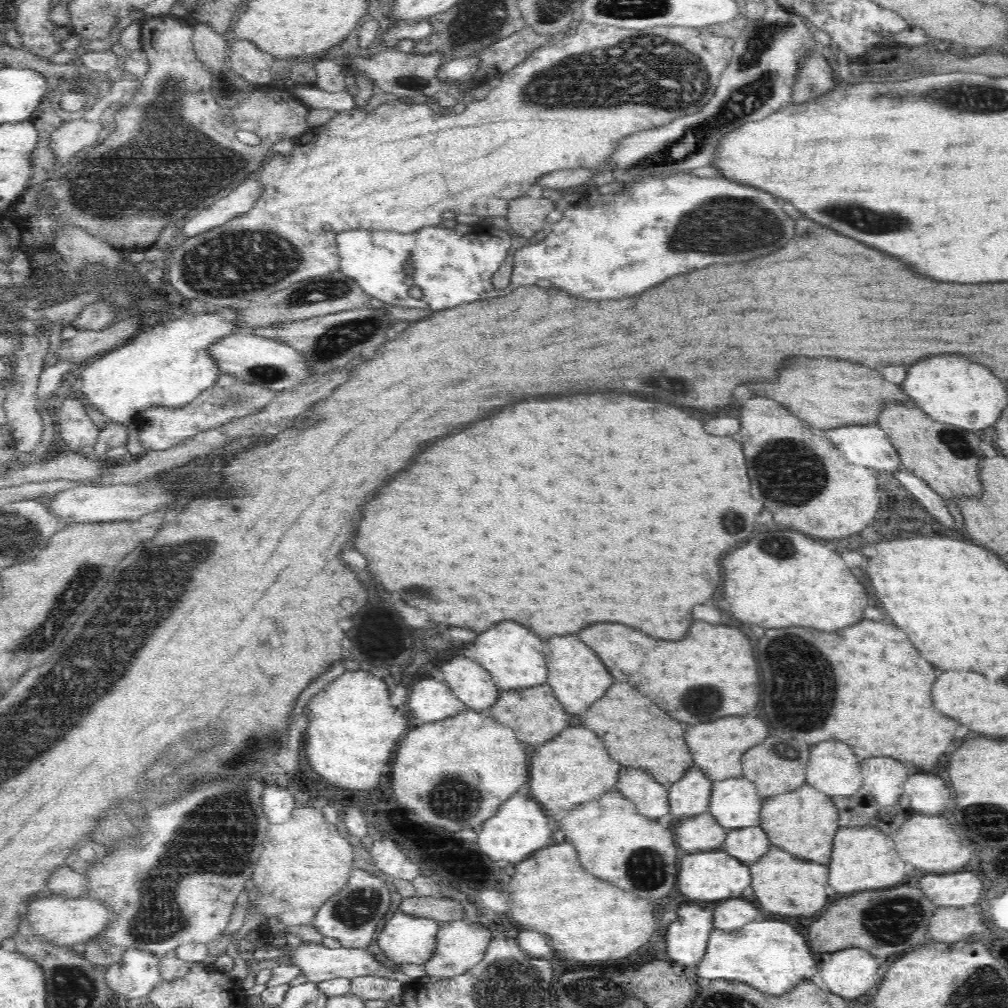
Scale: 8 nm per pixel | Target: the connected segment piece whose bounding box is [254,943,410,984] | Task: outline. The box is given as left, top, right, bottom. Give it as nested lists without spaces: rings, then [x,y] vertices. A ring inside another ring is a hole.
[[[302,943],[300,947],[292,948],[290,946],[274,947],[266,945],[262,948],[254,950],[254,959],[256,961],[277,959],[279,957],[286,957],[294,962],[295,966],[300,968],[301,973],[305,974],[309,981],[316,983],[320,981],[332,980],[332,978],[356,978],[356,976],[381,976],[382,978],[391,978],[406,984],[410,981],[408,975],[403,973],[400,968],[389,968],[385,966],[380,960],[376,960],[376,956],[364,949],[358,948],[336,948],[330,949],[323,946],[322,943],[305,944]]]

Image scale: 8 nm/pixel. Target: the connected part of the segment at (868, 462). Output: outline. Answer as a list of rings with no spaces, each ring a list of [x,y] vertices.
[[[844,425],[844,428],[824,430],[824,434],[848,456],[852,464],[886,470],[890,476],[902,468],[898,451],[877,425]]]

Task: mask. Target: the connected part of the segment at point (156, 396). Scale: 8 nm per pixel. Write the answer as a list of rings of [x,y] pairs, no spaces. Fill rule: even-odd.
[[[230,306],[230,308],[218,308],[218,310],[214,312],[200,313],[200,316],[184,317],[183,315],[178,315],[176,316],[178,320],[172,320],[172,317],[167,317],[170,318],[170,320],[163,319],[163,321],[159,322],[155,327],[148,327],[137,334],[134,334],[134,336],[123,345],[103,353],[103,356],[100,356],[100,358],[93,358],[90,364],[84,367],[80,376],[80,389],[84,398],[86,398],[88,404],[92,406],[92,408],[100,411],[100,414],[104,414],[104,416],[108,418],[108,422],[119,423],[126,427],[134,422],[136,414],[146,411],[149,407],[181,408],[186,404],[192,403],[198,396],[200,396],[200,394],[202,394],[202,392],[205,392],[209,386],[212,386],[212,384],[216,383],[218,380],[218,376],[220,375],[218,367],[215,365],[215,362],[212,360],[212,357],[208,354],[207,350],[210,348],[211,344],[216,343],[217,340],[220,340],[223,336],[238,332],[238,326],[230,324],[230,322],[235,322],[235,318],[237,317],[236,310],[239,311],[238,308]]]

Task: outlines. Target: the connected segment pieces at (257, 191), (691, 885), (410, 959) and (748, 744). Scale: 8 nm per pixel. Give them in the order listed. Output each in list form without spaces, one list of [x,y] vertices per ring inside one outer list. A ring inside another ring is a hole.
[[[246,178],[223,195],[220,194],[216,200],[210,200],[210,206],[206,210],[200,210],[182,226],[182,241],[248,212],[262,196],[262,191],[263,184],[259,180]]]
[[[712,850],[712,852],[698,852],[687,854],[680,860],[678,874],[678,888],[684,896],[692,900],[724,900],[734,896],[742,896],[742,892],[750,886],[749,865],[745,865],[737,858],[730,856],[726,851]]]
[[[396,911],[378,934],[378,945],[396,965],[424,964],[436,950],[440,924],[428,917],[408,916]]]
[[[728,716],[708,726],[698,726],[688,732],[688,744],[692,748],[692,758],[696,766],[714,783],[728,778],[742,777],[740,760],[744,752],[756,744],[762,744],[768,736],[768,726],[760,718],[752,716]],[[720,728],[720,730],[714,730]]]

